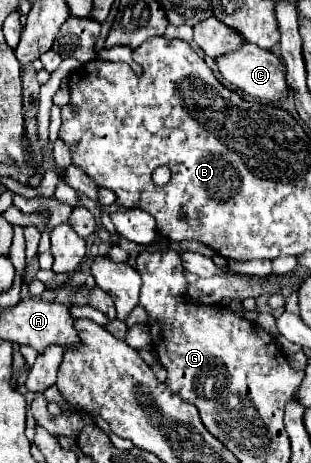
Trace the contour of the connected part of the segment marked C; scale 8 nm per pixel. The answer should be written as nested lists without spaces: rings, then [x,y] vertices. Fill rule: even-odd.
[[[244,42],[238,50],[232,50],[220,58],[216,58],[216,66],[220,70],[220,74],[224,76],[226,84],[242,90],[244,94],[252,96],[252,98],[260,98],[260,100],[284,100],[288,96],[288,84],[284,82],[284,68],[282,68],[282,60],[268,52],[258,48],[256,44]]]

